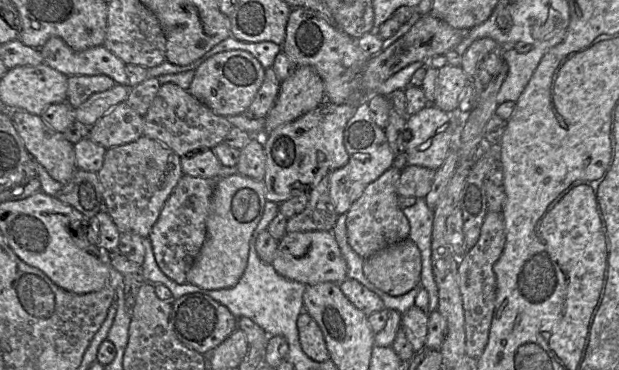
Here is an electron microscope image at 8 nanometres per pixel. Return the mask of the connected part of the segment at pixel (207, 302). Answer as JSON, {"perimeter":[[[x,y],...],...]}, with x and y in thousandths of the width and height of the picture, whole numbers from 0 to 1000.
{"perimeter":[[[307,792],[278,816],[273,873],[291,924],[323,957],[333,957],[355,932],[384,886],[383,865],[368,832],[339,800]]]}

